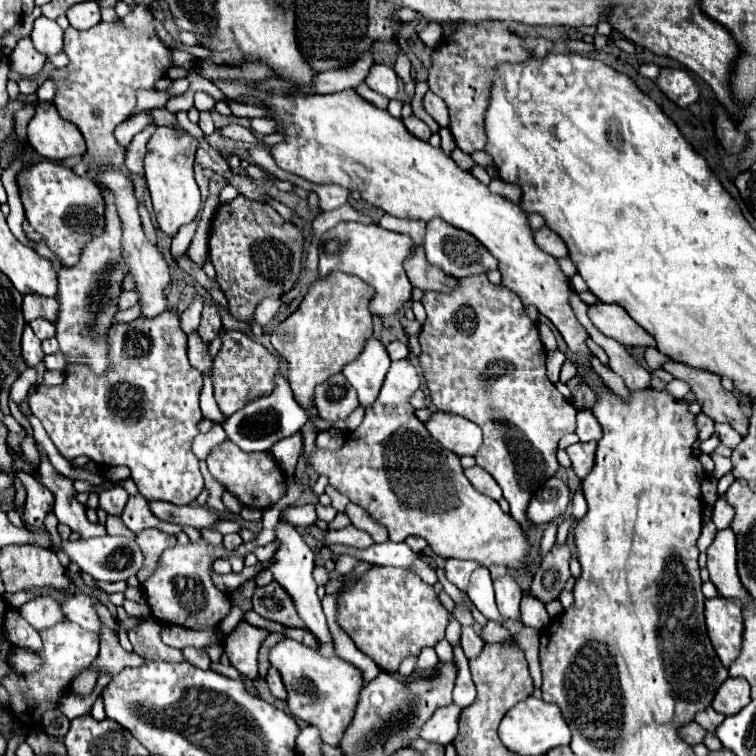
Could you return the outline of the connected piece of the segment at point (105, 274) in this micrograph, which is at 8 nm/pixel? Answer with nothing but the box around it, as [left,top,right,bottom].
[56,190,126,374]

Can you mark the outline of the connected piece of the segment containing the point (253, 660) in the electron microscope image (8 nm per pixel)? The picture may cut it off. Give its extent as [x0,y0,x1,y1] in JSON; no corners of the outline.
[224,622,268,680]

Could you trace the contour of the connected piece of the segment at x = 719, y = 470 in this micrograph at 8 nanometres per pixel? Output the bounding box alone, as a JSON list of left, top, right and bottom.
[711,453,733,479]

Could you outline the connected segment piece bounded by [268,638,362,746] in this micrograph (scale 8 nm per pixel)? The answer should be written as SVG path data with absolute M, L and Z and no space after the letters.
M284 638L276 646L272 646L268 662L272 668L280 672L282 682L288 690L290 714L320 728L322 742L338 746L338 742L346 732L346 726L350 726L354 718L358 694L362 688L360 670L338 656L324 658L314 648L308 648L292 638Z

